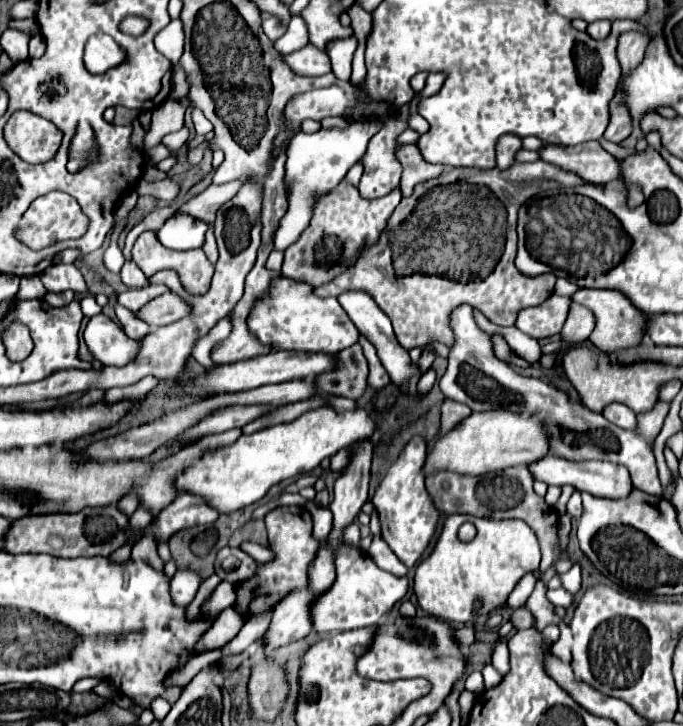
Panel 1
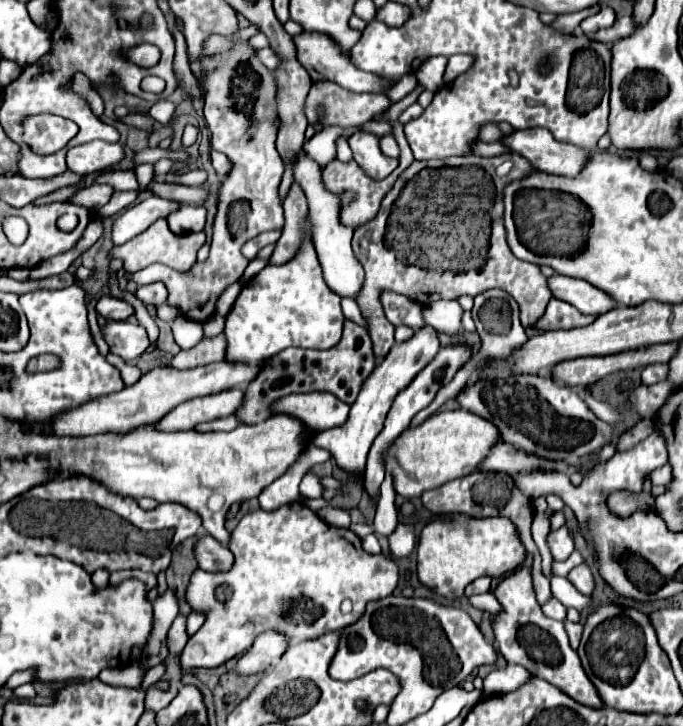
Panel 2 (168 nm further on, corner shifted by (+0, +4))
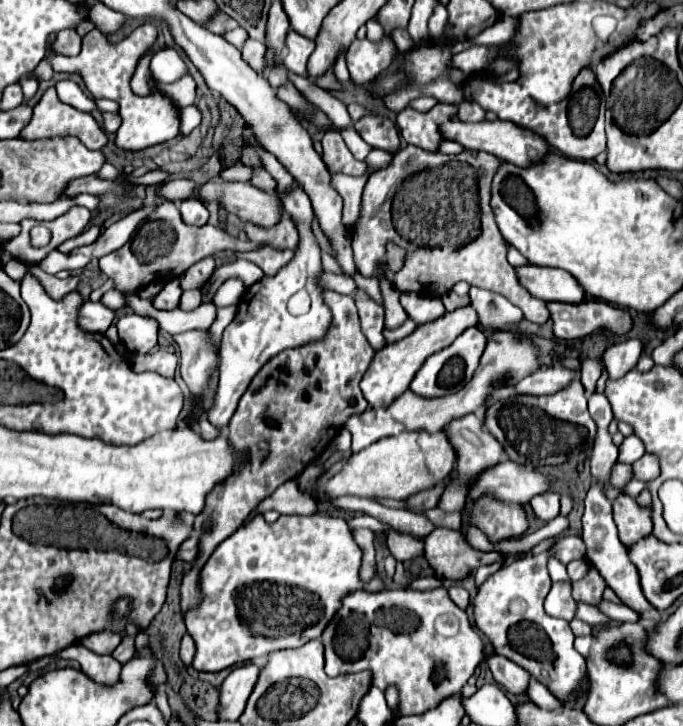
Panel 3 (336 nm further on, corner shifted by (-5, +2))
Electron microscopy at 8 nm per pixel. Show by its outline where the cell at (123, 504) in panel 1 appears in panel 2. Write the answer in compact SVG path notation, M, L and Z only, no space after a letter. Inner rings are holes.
M233 415L229 417L221 417L221 419L215 419L215 421L209 421L206 423L199 423L195 430L199 432L229 432L231 429L235 429L239 425L237 419L233 419Z

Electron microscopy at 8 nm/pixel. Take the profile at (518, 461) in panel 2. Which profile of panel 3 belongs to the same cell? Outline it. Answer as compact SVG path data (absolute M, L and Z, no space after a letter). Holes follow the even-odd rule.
M476 413L464 415L462 419L452 421L446 431L450 431L450 439L454 439L454 447L458 447L458 467L454 471L454 475L448 479L448 483L444 485L444 495L440 499L440 509L444 511L462 511L462 507L466 507L466 497L470 493L470 487L474 485L474 481L478 479L480 473L484 473L486 469L498 465L502 461L502 445L482 427L482 419L478 419Z

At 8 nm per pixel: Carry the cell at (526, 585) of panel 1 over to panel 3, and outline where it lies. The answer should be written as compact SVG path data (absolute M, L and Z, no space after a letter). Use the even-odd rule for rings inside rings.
M566 535L550 550L540 553L540 555L524 555L520 559L514 559L512 563L506 563L500 571L496 571L480 589L474 599L474 617L478 629L492 641L494 651L498 655L508 657L516 665L524 667L534 679L538 679L542 685L548 687L548 691L564 699L566 703L574 705L584 693L586 693L586 659L574 649L574 633L568 625L568 621L554 619L546 615L544 611L544 599L552 587L550 575L548 575L548 559L554 554L557 558L569 557L569 562L585 556L586 547L582 543L582 538L574 535Z

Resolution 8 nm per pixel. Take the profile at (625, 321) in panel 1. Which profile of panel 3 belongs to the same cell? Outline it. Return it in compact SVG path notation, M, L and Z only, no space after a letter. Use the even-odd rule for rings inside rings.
M536 265L518 267L516 271L520 277L520 283L528 291L532 291L532 295L538 299L562 301L562 303L572 303L572 305L586 301L586 293L568 271L536 267Z

